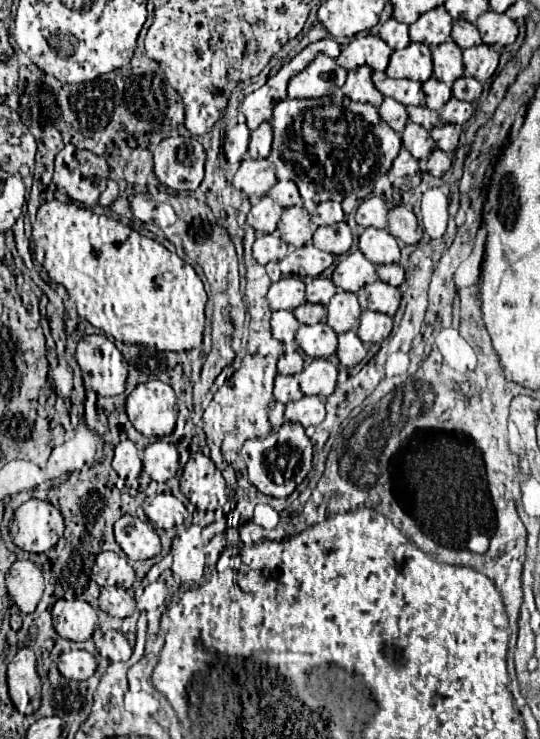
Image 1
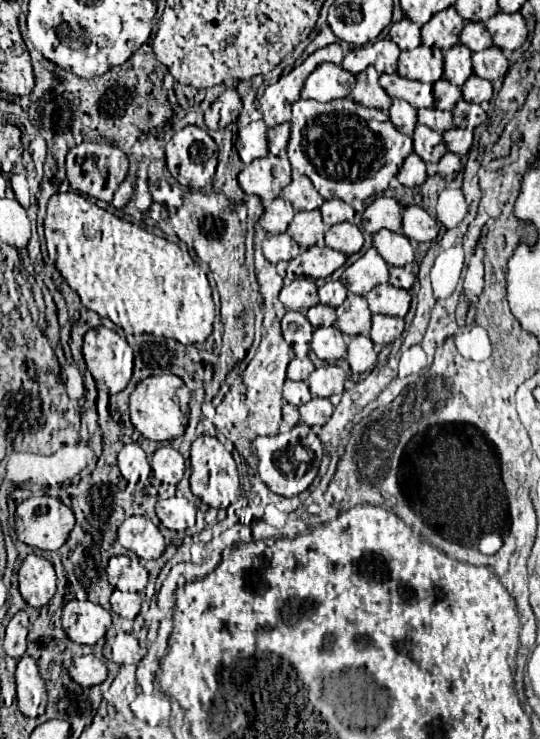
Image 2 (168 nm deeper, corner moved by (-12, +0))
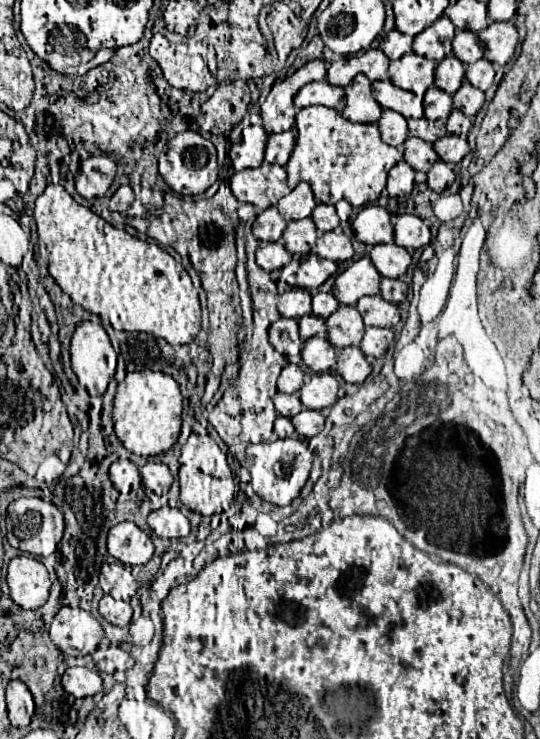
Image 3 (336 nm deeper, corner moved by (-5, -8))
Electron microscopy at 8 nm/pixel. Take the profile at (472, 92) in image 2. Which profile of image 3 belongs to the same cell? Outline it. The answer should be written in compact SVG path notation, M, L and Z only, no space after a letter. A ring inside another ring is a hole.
M463 82L461 88L453 94L453 106L461 110L465 116L475 116L485 102L485 94L471 86L469 82Z

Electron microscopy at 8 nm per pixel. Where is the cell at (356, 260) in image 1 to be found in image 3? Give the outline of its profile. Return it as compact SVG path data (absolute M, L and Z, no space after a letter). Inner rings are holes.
M363 256L335 278L333 296L341 304L355 306L361 296L379 294L379 282L381 282L381 274L373 266L371 258Z

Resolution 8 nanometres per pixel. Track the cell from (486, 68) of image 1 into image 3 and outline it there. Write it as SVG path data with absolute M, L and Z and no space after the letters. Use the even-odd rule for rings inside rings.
M481 58L473 64L467 66L465 70L465 78L469 84L473 84L475 88L479 90L489 90L491 84L493 84L493 78L495 78L495 70L493 70L493 64L487 60L487 58Z

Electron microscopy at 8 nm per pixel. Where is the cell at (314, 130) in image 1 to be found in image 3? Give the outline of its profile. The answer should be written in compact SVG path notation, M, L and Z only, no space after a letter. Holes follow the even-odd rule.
M309 106L297 112L297 142L287 164L289 188L303 180L311 184L317 202L337 204L343 198L351 206L365 206L379 198L387 172L401 158L401 148L381 140L377 124L353 124L333 108Z

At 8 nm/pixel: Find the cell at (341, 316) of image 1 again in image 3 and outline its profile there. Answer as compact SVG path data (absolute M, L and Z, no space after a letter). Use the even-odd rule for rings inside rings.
M341 304L333 316L327 320L327 340L335 348L345 348L345 346L359 346L363 338L363 320L361 314L357 312L355 306L345 306Z

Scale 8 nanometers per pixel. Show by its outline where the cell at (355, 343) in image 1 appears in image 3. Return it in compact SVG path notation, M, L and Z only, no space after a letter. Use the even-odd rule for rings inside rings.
M347 346L337 358L337 374L341 374L345 382L361 384L371 374L371 366L367 364L365 354L359 348Z

